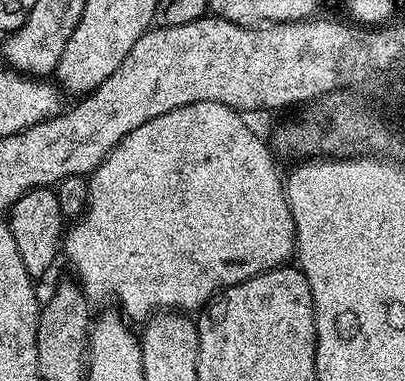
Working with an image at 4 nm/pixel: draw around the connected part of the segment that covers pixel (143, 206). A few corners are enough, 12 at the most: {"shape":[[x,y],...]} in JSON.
{"shape":[[175,108],[87,177],[63,259],[132,322],[296,250],[235,108]]}

